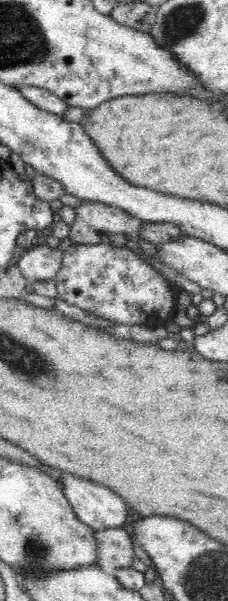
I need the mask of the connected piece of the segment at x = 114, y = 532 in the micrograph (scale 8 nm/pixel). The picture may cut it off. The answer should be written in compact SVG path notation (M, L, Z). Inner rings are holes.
M123 527L95 531L101 568L113 572L122 567L130 567L135 557L130 534Z

